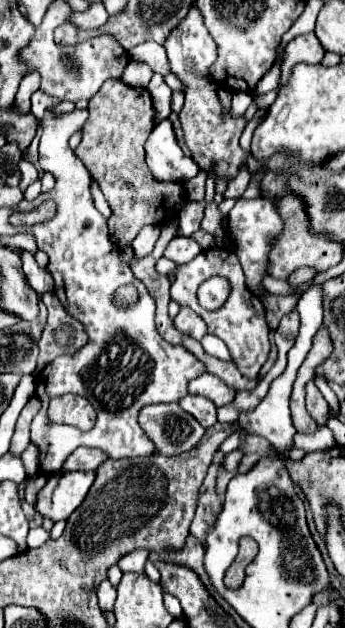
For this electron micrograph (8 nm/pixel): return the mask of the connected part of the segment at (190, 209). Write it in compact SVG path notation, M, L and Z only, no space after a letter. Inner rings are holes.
M189 201L179 213L179 231L185 237L191 237L195 231L199 231L201 221L203 221L203 203Z

